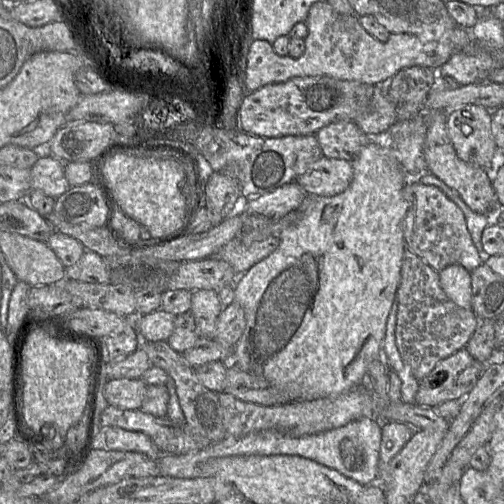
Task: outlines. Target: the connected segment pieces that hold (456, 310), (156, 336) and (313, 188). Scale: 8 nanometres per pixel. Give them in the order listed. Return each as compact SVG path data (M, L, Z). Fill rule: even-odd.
M404 249L401 279L396 292L398 300L397 320L395 327L395 341L401 359L408 366L411 374L418 380L422 380L441 360L451 356L465 347L470 337L480 324L480 319L472 309L465 309L451 301L440 285L439 272L426 264L410 249Z
M158 309L135 319L135 326L141 341L167 341L174 331L173 314Z
M322 156L296 179L307 195L336 196L353 180L351 162Z

